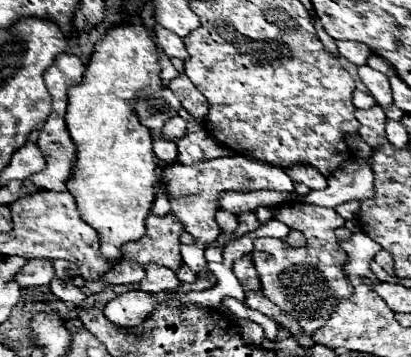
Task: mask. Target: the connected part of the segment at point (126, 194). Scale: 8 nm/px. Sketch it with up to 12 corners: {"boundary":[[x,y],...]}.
{"boundary":[[117,24],[69,88],[67,190],[101,256],[145,234],[157,158],[137,98],[153,28]]}

